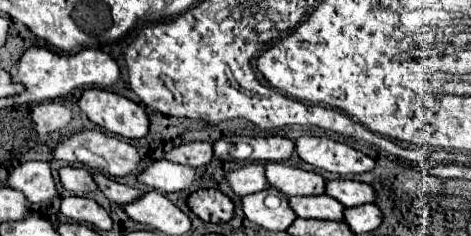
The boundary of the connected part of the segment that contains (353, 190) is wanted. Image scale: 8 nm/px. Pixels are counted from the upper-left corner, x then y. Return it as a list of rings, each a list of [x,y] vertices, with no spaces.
[[[329,180],[325,184],[325,194],[339,200],[345,208],[369,204],[375,200],[373,188],[357,180]]]

